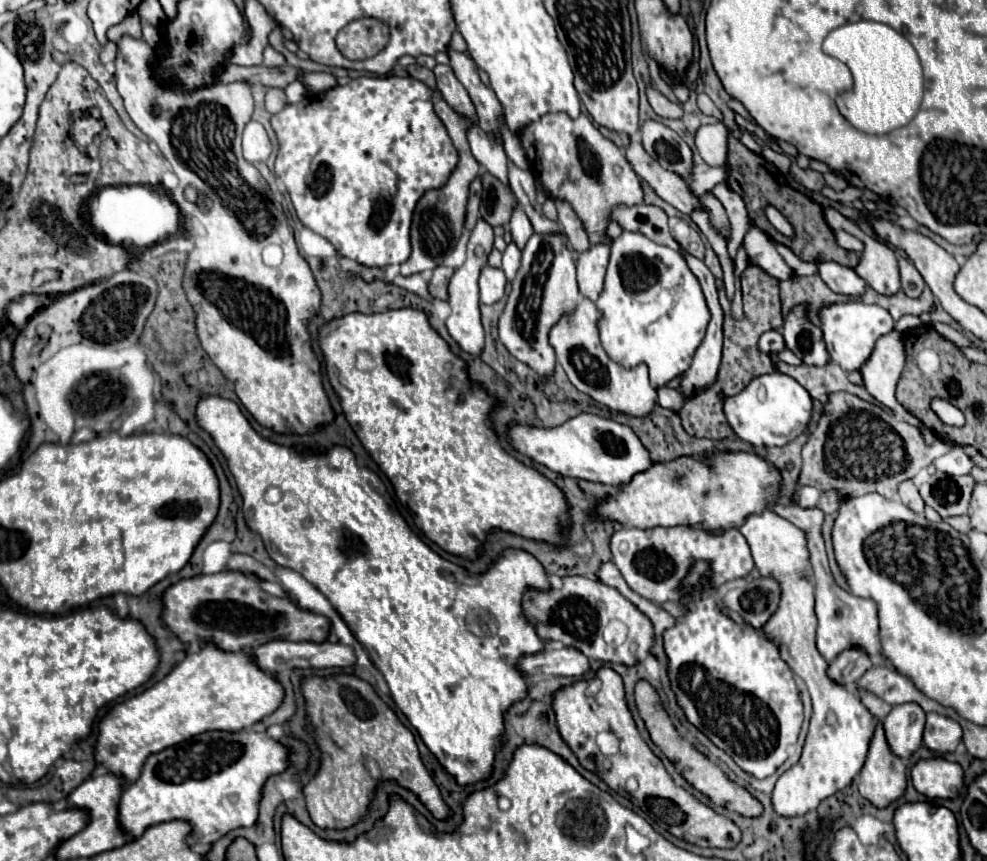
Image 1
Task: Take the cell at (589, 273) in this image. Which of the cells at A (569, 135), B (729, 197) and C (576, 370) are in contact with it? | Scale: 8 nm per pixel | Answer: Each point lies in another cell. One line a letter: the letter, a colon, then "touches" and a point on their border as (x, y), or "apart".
A: touches (601, 242)
B: apart
C: touches (588, 298)

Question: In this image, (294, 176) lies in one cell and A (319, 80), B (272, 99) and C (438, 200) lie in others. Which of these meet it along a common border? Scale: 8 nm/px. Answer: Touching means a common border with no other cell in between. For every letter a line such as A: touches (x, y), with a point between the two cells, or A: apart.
A: touches (323, 91)
B: touches (280, 110)
C: touches (454, 166)

